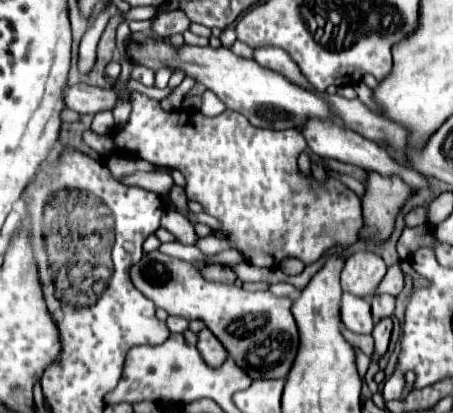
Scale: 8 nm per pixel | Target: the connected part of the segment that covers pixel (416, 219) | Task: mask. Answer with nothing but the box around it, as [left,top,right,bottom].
[406,207,426,227]

